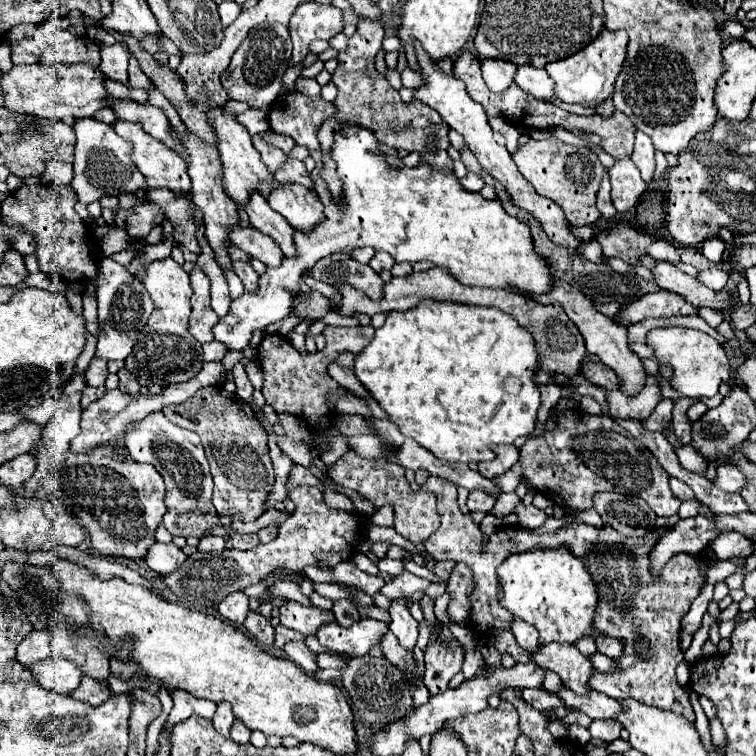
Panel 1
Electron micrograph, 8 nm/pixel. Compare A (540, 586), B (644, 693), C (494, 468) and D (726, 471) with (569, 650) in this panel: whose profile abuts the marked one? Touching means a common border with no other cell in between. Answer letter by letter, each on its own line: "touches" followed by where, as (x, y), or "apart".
A: touches (560, 642)
B: touches (589, 681)
C: apart
D: apart

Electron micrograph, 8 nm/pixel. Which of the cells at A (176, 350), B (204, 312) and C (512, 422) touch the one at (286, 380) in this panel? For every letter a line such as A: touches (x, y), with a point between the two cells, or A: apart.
A: apart
B: apart
C: touches (367, 344)

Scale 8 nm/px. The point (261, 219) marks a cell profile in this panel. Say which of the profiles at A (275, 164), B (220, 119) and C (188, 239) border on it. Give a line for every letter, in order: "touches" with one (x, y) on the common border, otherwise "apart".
A: apart
B: touches (250, 195)
C: apart

